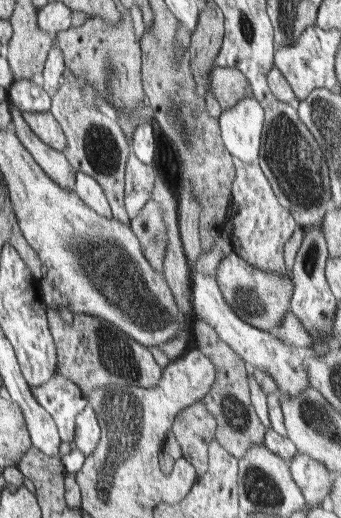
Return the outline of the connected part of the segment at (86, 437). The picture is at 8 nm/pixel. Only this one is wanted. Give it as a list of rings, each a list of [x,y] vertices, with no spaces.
[[[90,403],[76,417],[76,429],[74,429],[74,442],[84,456],[92,455],[97,448],[102,435],[102,429],[97,417],[97,412]]]

